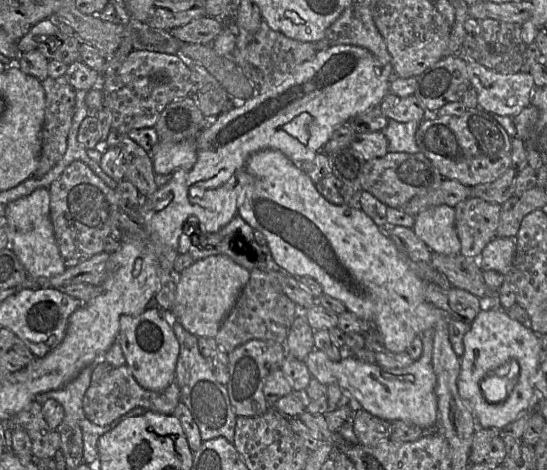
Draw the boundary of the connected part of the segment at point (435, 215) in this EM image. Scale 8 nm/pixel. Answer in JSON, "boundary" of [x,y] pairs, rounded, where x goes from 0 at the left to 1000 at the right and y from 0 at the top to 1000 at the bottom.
{"boundary":[[[801,436],[766,451],[759,460],[755,489],[790,536],[808,543],[841,540],[828,440]]]}

